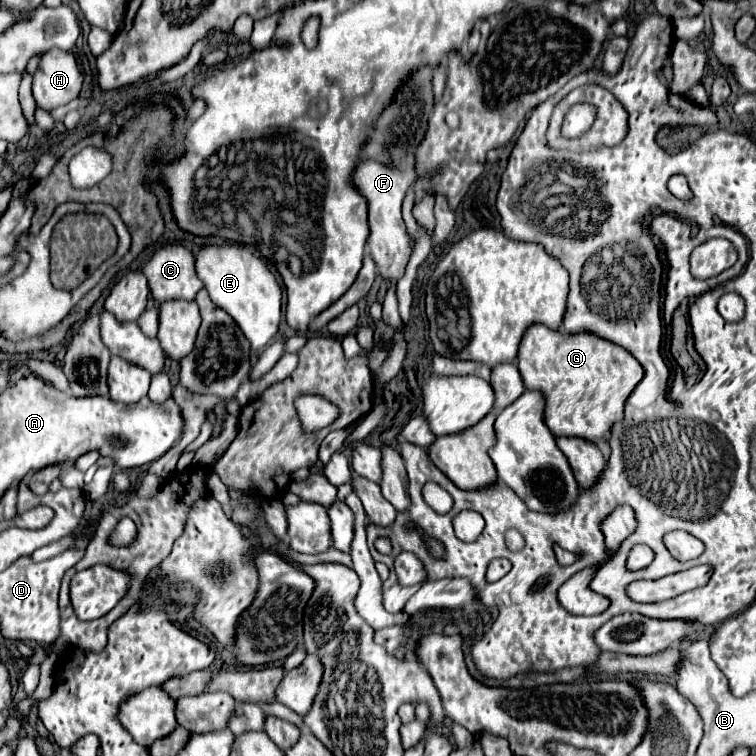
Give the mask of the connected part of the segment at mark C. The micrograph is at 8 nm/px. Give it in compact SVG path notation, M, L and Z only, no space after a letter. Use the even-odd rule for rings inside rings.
M166 243L144 265L148 287L158 303L168 299L192 301L202 289L202 281L194 269L194 255L184 245Z

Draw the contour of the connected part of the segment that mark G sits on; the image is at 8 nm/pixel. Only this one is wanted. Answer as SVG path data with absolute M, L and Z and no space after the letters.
M530 325L524 331L524 337L518 347L518 369L526 383L526 389L542 391L546 399L544 407L544 423L554 435L564 437L584 437L584 439L602 439L608 435L614 421L622 419L624 401L634 391L634 387L640 383L644 371L642 365L620 345L614 345L608 339L602 339L594 333L580 331L574 335L566 335L560 331L554 331L544 325Z

